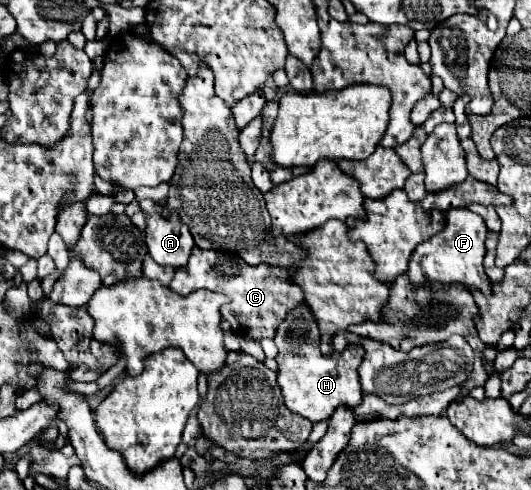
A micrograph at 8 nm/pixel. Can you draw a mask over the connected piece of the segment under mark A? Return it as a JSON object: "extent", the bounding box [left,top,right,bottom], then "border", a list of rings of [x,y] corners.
{"extent":[145,210,195,268],"border":[[[147,210],[145,244],[157,264],[173,268],[185,266],[195,246],[189,226],[181,222],[181,216],[175,210],[169,212],[165,220],[151,220],[151,212]]]}

